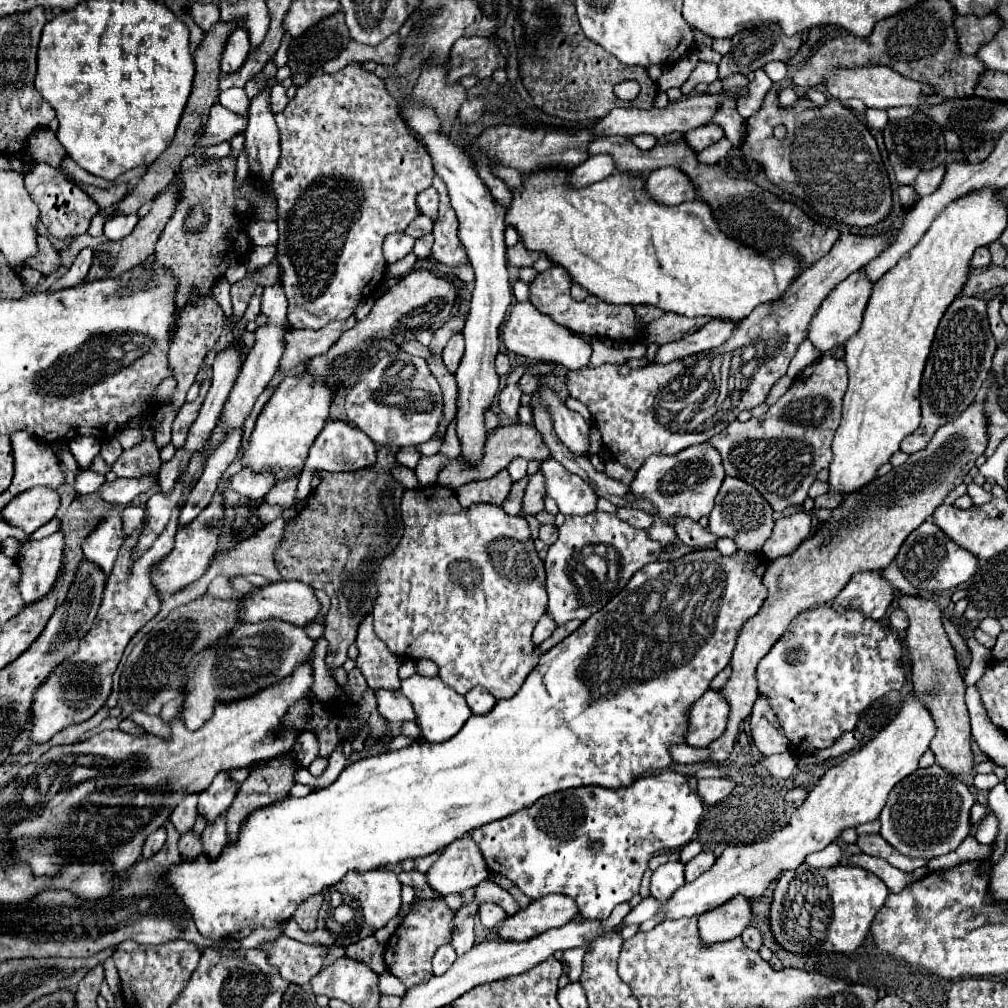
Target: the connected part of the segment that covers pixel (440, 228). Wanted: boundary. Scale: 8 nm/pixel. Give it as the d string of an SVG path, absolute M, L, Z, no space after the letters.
M434 176L432 186L439 192L441 202L439 202L439 220L433 228L435 244L431 256L447 266L465 266L469 264L469 256L457 234L457 216L455 210L451 208L447 186L439 176Z

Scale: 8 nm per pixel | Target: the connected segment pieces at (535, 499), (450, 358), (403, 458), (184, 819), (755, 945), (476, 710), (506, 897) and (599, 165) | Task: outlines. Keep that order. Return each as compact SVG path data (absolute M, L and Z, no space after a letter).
M537 472L535 476L531 476L529 486L525 490L523 496L523 514L525 516L535 516L543 510L543 498L545 498L545 482L543 482L543 474Z
M457 332L449 338L447 346L443 348L443 364L449 368L449 372L455 372L461 358L463 358L463 334Z
M403 448L401 452L397 452L397 460L399 460L403 466L415 470L417 460L419 460L419 452L417 452L415 448Z
M199 792L197 794L187 794L183 798L183 802L171 812L171 822L177 828L179 834L183 834L183 830L191 830L195 820L197 820L197 800L199 800Z
M753 926L745 928L745 932L741 934L741 938L743 938L743 942L745 942L751 950L759 952L759 948L761 948L761 934L759 934L757 928L753 928Z
M481 686L469 690L469 692L465 694L465 700L467 700L467 706L471 708L471 712L473 712L473 714L479 714L479 716L491 712L493 706L495 706L495 702L497 702L497 700L491 698L491 694L489 694L487 690L483 690Z
M485 880L481 882L477 888L475 888L475 902L477 904L483 904L483 902L493 902L493 904L499 904L509 916L513 916L519 906L517 902L511 898L509 892L505 892L503 888L499 888L495 882L491 880Z
M599 154L595 158L589 158L581 166L577 166L575 170L571 170L571 174L567 176L567 180L571 182L573 188L583 188L583 186L589 186L593 182L605 180L613 172L615 172L615 164L613 164L611 156Z

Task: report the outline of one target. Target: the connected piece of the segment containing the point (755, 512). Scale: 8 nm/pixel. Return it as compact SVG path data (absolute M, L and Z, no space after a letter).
M725 478L723 486L715 498L715 508L709 516L709 530L719 538L731 538L737 544L737 550L743 552L761 552L763 544L771 536L775 526L771 504L747 482L739 478Z

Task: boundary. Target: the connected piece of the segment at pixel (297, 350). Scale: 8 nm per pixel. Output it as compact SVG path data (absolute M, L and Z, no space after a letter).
M335 320L323 330L289 330L287 332L287 350L281 358L279 370L287 372L298 365L306 364L315 356L325 354L343 334L343 322Z

